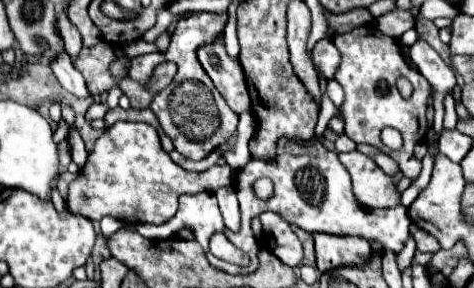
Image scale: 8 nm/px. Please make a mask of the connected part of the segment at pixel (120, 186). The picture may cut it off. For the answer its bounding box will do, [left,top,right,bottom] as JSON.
[68,121,234,223]

